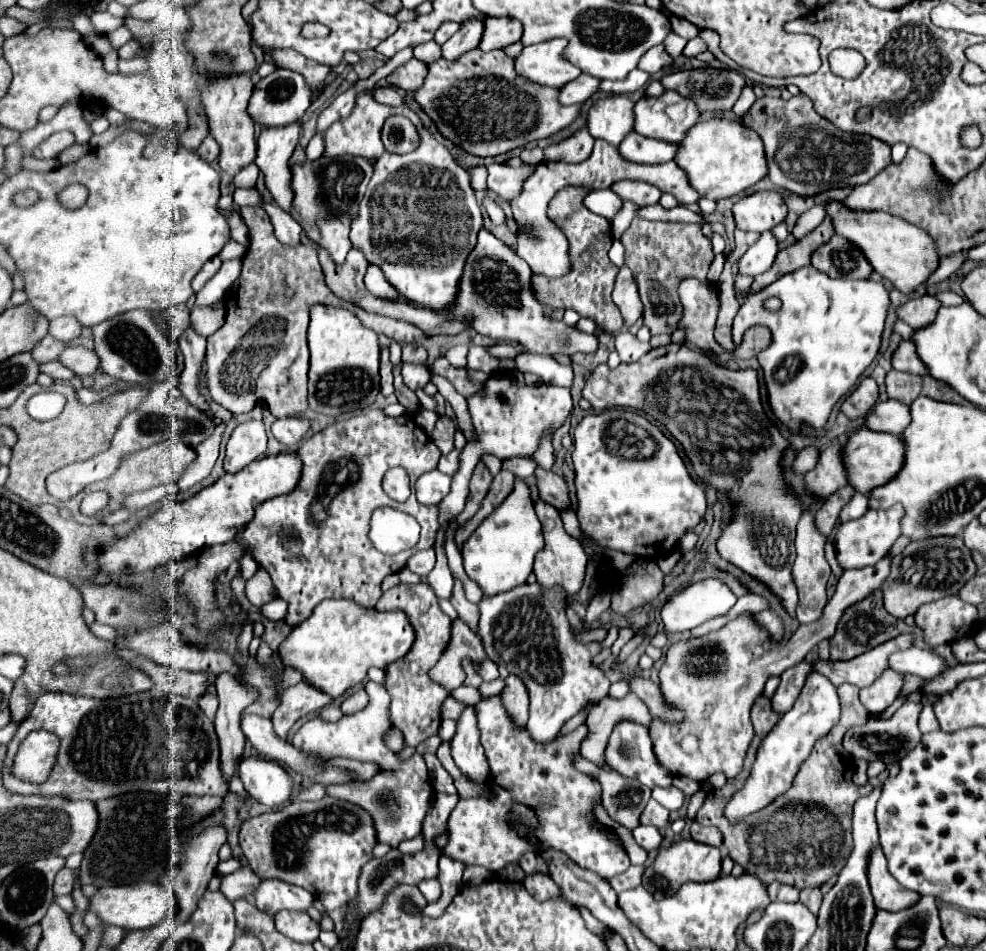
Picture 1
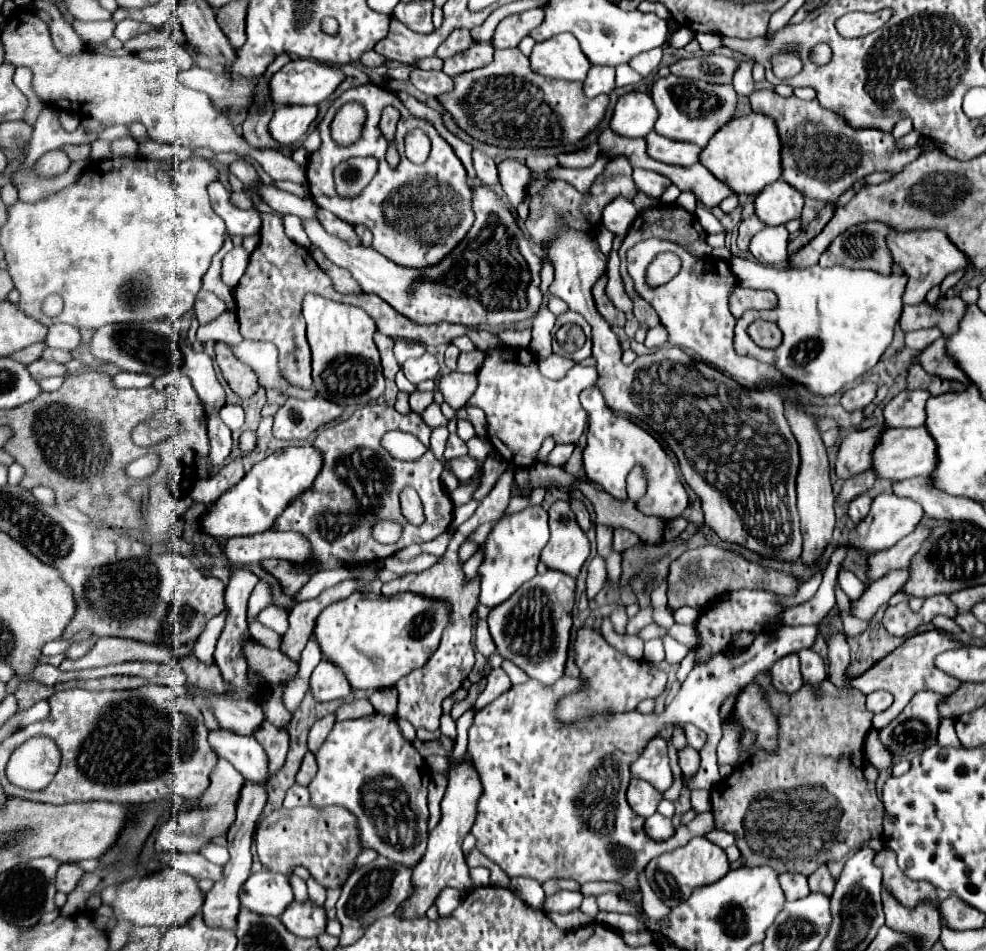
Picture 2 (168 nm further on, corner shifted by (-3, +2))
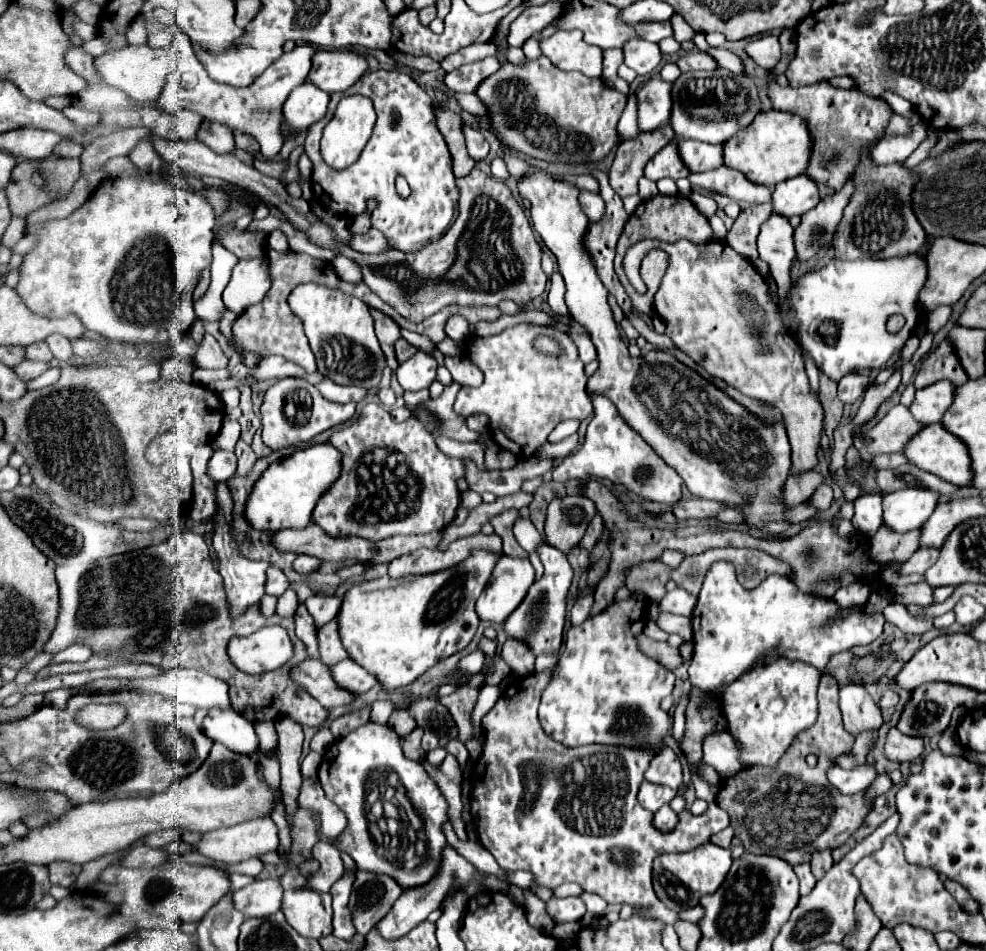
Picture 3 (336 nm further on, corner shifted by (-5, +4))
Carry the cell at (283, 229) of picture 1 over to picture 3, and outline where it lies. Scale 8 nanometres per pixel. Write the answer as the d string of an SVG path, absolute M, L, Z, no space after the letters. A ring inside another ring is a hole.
M203 120L199 134L195 136L199 142L207 144L213 152L217 154L233 154L235 142L233 142L233 132L225 124L215 124L213 120Z

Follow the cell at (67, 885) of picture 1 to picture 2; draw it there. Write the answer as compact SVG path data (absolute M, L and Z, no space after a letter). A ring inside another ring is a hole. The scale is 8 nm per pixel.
M61 864L57 870L57 882L55 882L57 890L69 894L77 886L77 882L81 880L83 874L85 872L77 864Z

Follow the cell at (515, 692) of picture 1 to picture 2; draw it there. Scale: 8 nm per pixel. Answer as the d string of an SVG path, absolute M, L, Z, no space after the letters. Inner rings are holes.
M503 660L501 668L503 668L505 674L511 678L511 684L521 684L521 682L527 680L527 676L525 676L517 666L513 666L513 662L509 662L509 660Z

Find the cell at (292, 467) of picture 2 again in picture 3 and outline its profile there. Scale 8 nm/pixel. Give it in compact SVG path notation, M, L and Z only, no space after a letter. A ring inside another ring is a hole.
M315 444L305 450L297 450L281 462L273 462L265 474L257 480L249 500L245 516L257 530L279 532L285 528L303 528L311 522L311 512L319 502L319 496L331 488L339 478L341 456L331 444Z

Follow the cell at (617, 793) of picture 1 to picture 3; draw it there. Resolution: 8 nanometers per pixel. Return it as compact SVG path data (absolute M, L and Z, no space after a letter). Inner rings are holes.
M643 782L641 788L639 788L639 802L643 808L651 810L651 812L657 812L663 804L671 802L673 796L677 792L667 788L667 786L655 786L651 782Z

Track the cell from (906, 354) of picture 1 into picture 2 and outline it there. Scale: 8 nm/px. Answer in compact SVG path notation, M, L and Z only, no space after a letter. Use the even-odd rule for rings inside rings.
M945 336L935 340L929 348L925 348L917 358L913 358L913 364L921 364L921 368L933 376L939 378L949 378L949 380L959 380L959 382L969 382L965 374L953 366L953 362L945 356Z

